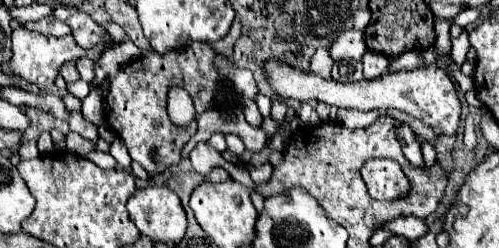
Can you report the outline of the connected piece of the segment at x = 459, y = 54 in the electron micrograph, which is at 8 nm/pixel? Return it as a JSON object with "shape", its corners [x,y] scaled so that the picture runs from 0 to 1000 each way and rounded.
{"shape":[[[930,117],[930,133],[918,157],[906,157],[906,238],[926,262],[934,238],[934,214],[942,198],[942,165],[938,165],[938,125]]]}

